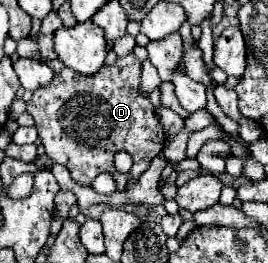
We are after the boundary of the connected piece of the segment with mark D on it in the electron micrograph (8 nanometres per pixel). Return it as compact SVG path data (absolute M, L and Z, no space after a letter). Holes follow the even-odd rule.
M134 55L120 57L116 59L114 65L104 65L96 75L90 77L76 75L76 71L64 67L60 73L54 75L54 79L46 87L36 89L32 99L26 103L28 113L36 121L38 137L42 139L46 155L52 159L52 163L64 165L76 183L90 185L96 175L110 173L112 179L116 181L118 191L126 191L130 181L138 179L148 169L150 161L164 149L166 133L154 113L152 101L144 93L140 93L140 73L142 73L142 63ZM118 151L126 151L134 159L132 169L124 175L118 173L112 163Z

